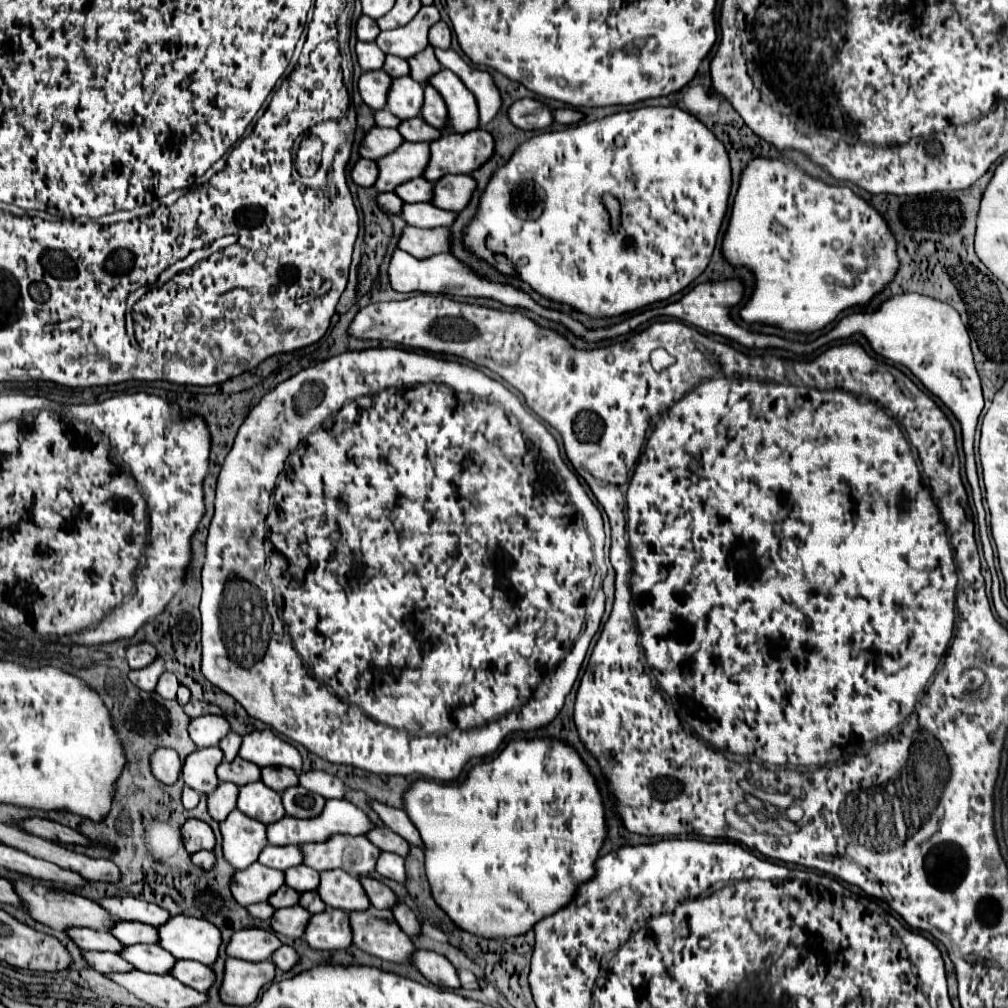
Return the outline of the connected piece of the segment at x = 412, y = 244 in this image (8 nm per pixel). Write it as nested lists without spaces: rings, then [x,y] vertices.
[[[405,227],[399,249],[411,253],[417,259],[427,259],[437,253],[451,253],[451,231],[447,227],[439,229],[419,229]]]

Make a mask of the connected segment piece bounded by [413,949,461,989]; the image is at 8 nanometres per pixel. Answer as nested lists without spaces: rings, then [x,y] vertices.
[[[415,951],[415,967],[437,987],[443,989],[457,989],[461,987],[461,981],[457,977],[457,969],[443,957],[431,951]]]

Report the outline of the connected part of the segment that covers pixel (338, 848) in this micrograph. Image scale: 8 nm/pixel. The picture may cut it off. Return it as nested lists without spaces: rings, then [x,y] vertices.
[[[331,837],[323,845],[303,845],[307,853],[307,867],[315,871],[343,869],[349,875],[369,875],[375,871],[375,863],[381,849],[375,847],[367,837]]]

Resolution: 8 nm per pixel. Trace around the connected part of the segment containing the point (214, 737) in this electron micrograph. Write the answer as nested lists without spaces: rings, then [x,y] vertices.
[[[203,715],[191,721],[189,733],[197,749],[219,745],[219,741],[231,731],[229,721],[223,715]]]

